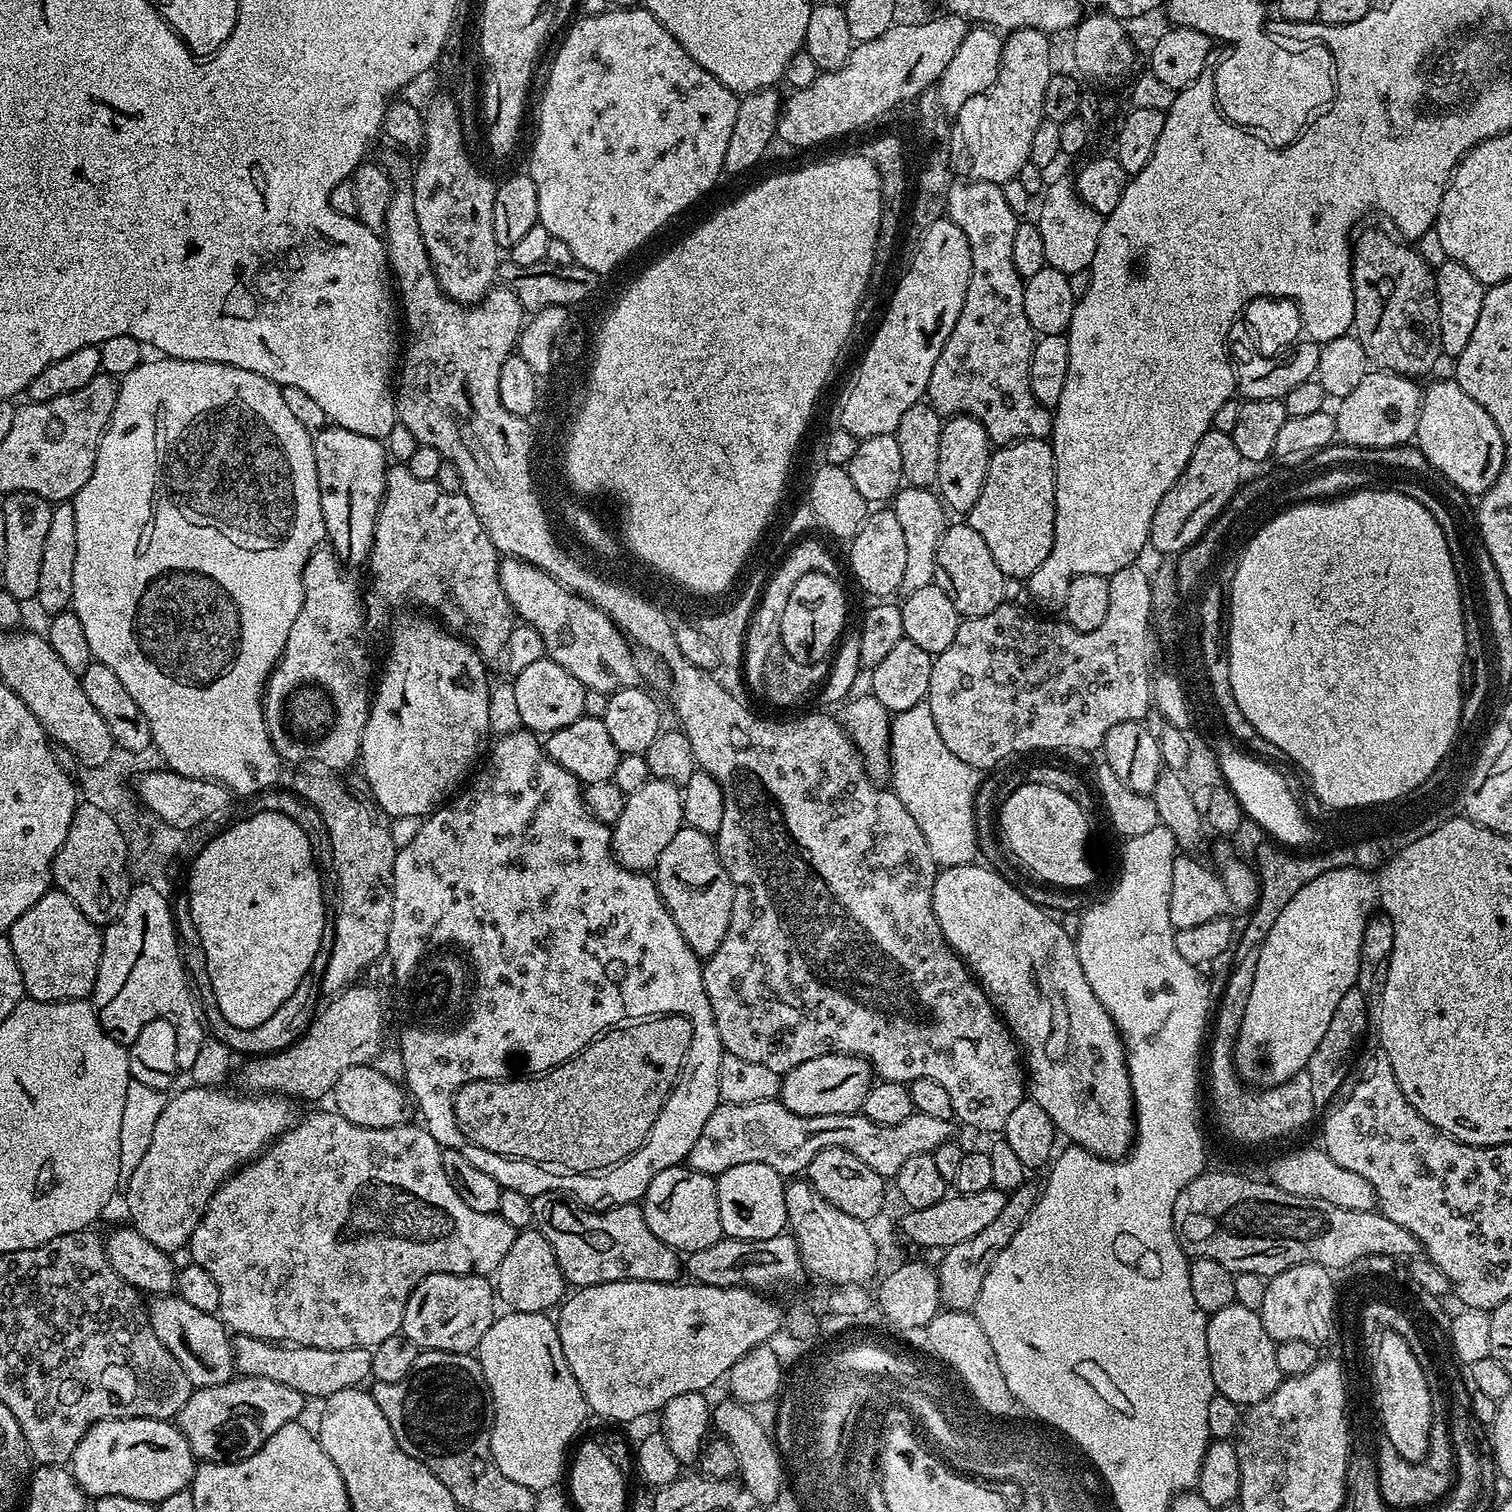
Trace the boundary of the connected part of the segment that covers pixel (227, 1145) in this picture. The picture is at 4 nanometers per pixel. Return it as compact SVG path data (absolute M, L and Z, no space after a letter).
M187 1086L176 1097L167 1101L165 1109L154 1125L153 1137L142 1162L130 1177L128 1188L122 1192L122 1198L128 1203L128 1216L131 1227L154 1242L158 1250L171 1254L185 1247L194 1234L194 1226L202 1218L210 1198L216 1189L236 1171L243 1168L249 1160L255 1160L273 1140L288 1131L294 1123L292 1116L293 1101L287 1096L275 1094L239 1094L223 1092L224 1088L201 1088Z

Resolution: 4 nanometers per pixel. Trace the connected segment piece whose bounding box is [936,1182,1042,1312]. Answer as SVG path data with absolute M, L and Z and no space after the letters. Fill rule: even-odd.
M1025 1182L1013 1192L1007 1193L1008 1201L1002 1206L1001 1212L994 1217L994 1222L984 1227L974 1238L966 1238L966 1242L958 1242L958 1246L943 1249L944 1256L938 1263L936 1277L940 1283L940 1299L945 1309L954 1312L966 1312L975 1309L982 1294L982 1282L986 1282L986 1274L990 1274L990 1266L1006 1250L1010 1238L1022 1230L1022 1222L1030 1218L1030 1210L1034 1210L1037 1200L1042 1195L1041 1189L1036 1188L1031 1182Z

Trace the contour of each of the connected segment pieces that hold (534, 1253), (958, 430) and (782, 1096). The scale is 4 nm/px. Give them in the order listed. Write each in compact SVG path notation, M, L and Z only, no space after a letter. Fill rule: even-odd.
M539 1230L517 1231L514 1246L510 1246L506 1258L502 1258L494 1273L494 1291L497 1297L503 1303L505 1300L513 1312L547 1313L565 1299L564 1288L566 1289L566 1281L558 1266L558 1258L554 1258L550 1242L546 1242Z
M950 416L942 423L942 442L938 442L938 474L934 485L935 491L949 509L966 514L978 502L978 494L982 494L982 482L986 482L986 470L992 457L993 449L986 430L980 420L973 416Z
M831 1052L810 1058L810 1062L802 1062L802 1066L794 1066L794 1070L783 1073L778 1099L786 1106L786 1110L803 1116L859 1113L873 1083L874 1073L867 1060L858 1054Z

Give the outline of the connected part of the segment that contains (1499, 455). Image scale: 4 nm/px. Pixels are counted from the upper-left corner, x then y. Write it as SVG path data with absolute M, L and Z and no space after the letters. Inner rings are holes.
M1448 378L1448 380L1436 380L1429 388L1425 387L1423 389L1420 397L1420 413L1418 414L1418 422L1416 423L1414 443L1417 448L1422 450L1422 454L1426 454L1429 465L1435 471L1437 468L1441 472L1439 475L1443 479L1448 480L1458 491L1464 492L1469 498L1479 498L1484 495L1486 490L1490 490L1490 486L1494 486L1494 482L1504 465L1504 443L1502 442L1502 434L1498 430L1498 426L1494 426L1494 418L1490 418L1490 414L1486 414L1486 410L1482 410L1482 406L1478 406L1478 402L1474 402L1474 398L1470 398L1470 394L1466 394L1466 390L1462 390L1462 386L1458 386L1455 379L1452 378Z

